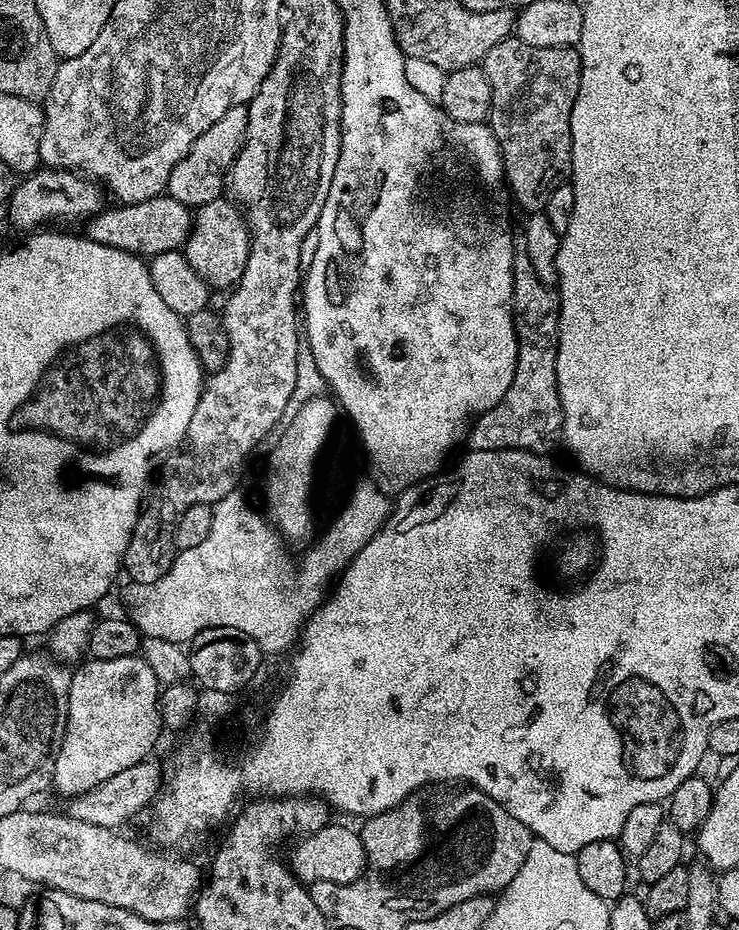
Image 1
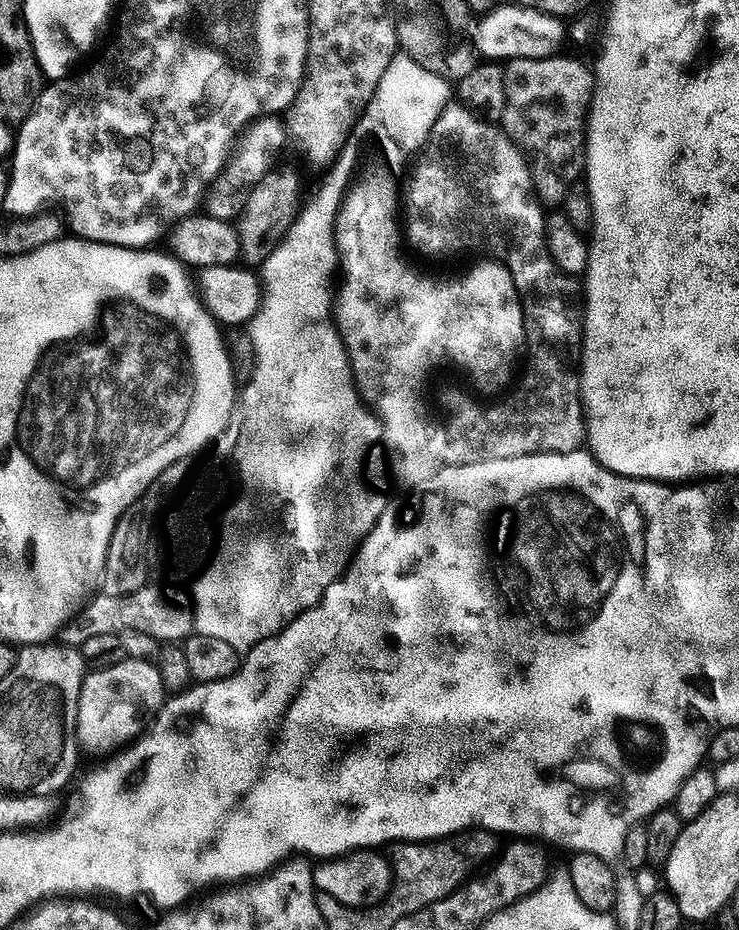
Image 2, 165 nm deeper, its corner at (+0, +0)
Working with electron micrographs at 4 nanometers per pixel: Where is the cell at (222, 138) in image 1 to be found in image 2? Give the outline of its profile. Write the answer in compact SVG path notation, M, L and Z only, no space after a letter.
M263 116L259 120L252 121L243 135L239 137L238 147L228 163L224 165L224 171L220 173L208 191L206 197L207 215L219 220L235 221L241 210L244 209L244 198L250 189L265 174L273 171L274 165L277 163L275 160L279 158L280 151L284 148L284 140L286 141L286 124L283 119L276 116Z

